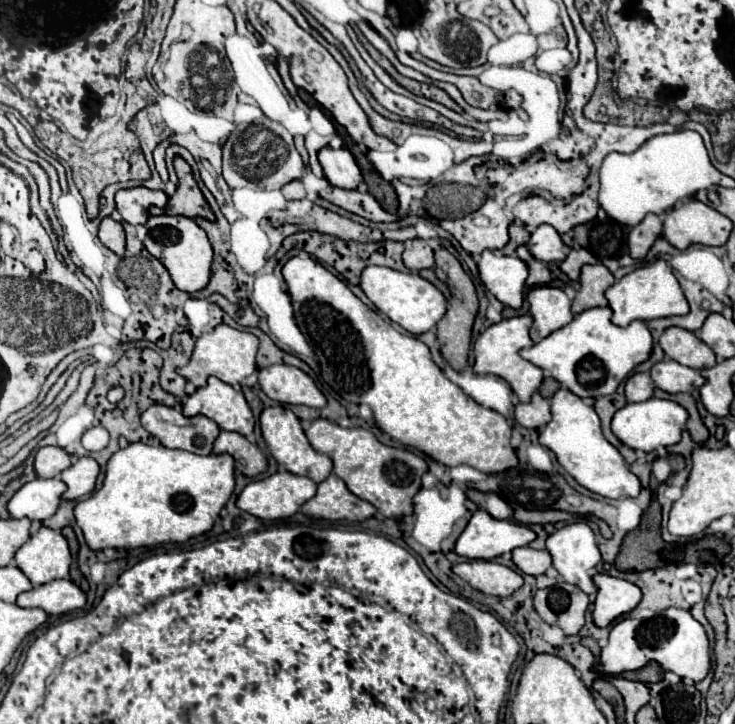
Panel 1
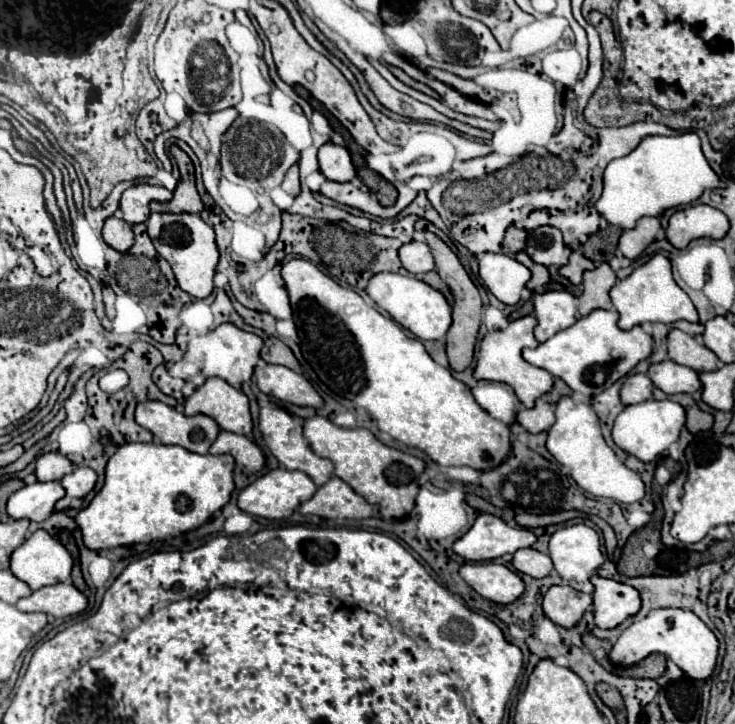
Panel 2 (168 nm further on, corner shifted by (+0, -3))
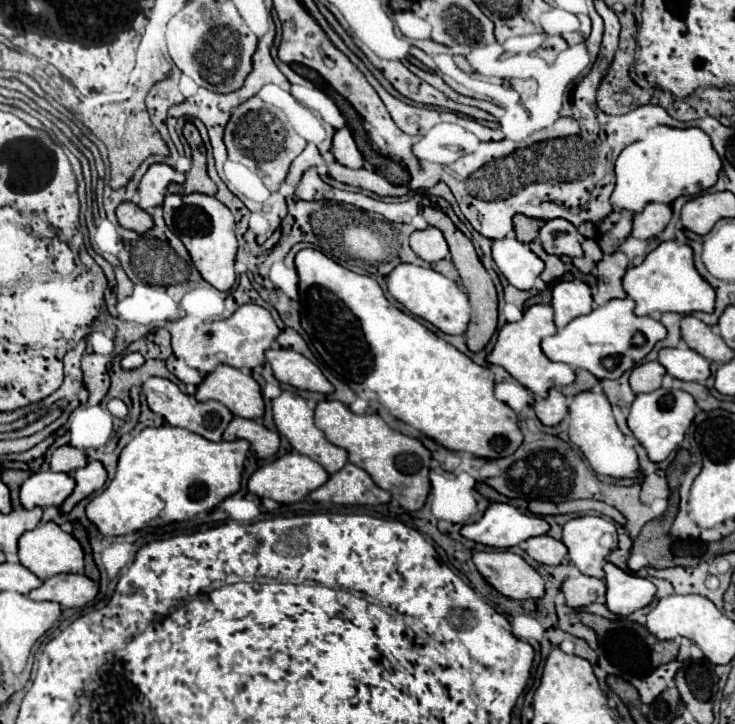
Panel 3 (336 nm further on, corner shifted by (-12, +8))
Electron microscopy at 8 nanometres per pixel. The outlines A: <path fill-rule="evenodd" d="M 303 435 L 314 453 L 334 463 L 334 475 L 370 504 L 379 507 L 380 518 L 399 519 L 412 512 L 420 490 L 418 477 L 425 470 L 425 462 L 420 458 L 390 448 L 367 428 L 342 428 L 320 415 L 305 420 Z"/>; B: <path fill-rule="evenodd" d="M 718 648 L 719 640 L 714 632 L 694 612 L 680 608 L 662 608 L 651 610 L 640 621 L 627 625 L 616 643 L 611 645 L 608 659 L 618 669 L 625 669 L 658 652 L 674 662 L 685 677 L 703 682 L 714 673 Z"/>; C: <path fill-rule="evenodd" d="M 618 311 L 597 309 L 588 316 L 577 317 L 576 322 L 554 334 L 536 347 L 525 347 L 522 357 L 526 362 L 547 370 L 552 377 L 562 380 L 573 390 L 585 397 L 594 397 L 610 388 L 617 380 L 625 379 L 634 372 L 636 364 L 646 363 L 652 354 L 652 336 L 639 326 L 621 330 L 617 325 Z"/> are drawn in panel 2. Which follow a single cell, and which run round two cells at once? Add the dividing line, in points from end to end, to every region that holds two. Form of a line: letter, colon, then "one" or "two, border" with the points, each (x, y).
A: one
B: one
C: one

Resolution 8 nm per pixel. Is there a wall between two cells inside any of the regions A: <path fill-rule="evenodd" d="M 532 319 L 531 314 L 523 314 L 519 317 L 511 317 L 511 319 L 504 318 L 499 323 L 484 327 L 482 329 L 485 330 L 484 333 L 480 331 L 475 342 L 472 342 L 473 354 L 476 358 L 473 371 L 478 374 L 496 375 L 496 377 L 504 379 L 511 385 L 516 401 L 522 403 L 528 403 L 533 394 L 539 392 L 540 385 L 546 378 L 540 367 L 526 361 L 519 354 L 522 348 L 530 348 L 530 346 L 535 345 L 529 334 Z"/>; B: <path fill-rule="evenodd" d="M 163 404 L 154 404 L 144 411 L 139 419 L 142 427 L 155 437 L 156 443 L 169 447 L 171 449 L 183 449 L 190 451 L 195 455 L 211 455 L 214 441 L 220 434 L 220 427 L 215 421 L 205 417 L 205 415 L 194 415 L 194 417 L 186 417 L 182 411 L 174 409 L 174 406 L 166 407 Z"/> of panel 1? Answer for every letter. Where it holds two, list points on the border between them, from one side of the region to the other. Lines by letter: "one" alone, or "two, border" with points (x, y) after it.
A: one
B: one

